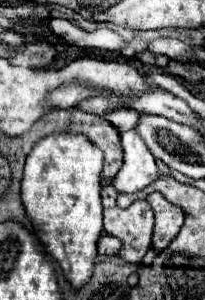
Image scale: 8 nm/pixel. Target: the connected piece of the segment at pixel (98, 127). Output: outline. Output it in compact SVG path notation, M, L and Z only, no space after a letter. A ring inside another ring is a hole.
M73 110L71 116L73 124L69 126L71 132L85 134L91 142L95 142L103 154L105 154L105 166L103 166L103 178L115 178L123 162L123 150L121 150L121 138L115 126L107 122L101 116L95 114L81 114L79 110Z

